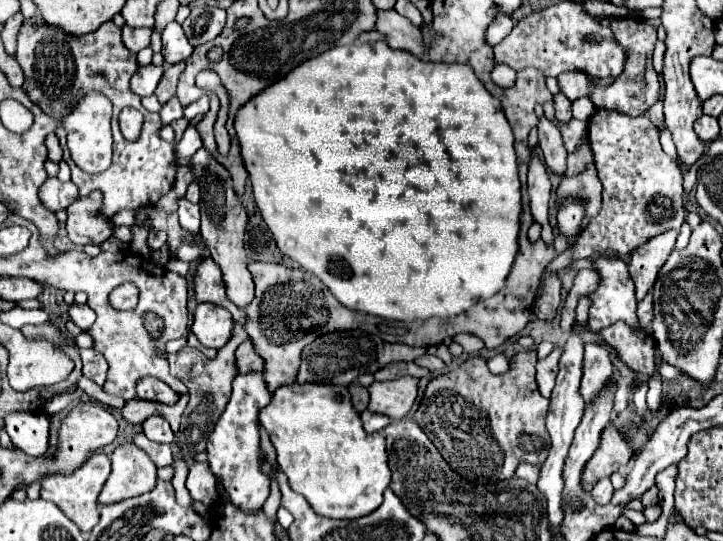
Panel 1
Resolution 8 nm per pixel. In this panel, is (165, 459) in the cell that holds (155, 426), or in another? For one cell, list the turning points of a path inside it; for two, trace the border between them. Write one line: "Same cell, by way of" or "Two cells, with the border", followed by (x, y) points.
Two cells, with the border (142, 433), (145, 434), (145, 436), (149, 440), (152, 440), (153, 442), (158, 442), (161, 444), (170, 444), (174, 446)

